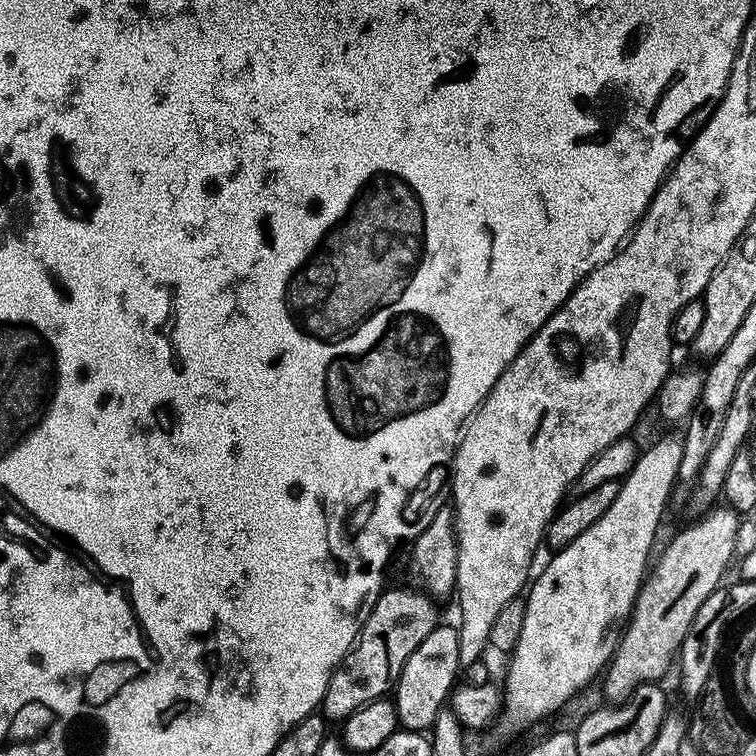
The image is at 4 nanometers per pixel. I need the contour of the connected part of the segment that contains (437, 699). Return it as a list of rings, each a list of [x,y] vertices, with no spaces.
[[[441,623],[426,638],[422,638],[422,646],[406,658],[406,666],[400,679],[396,682],[394,699],[400,728],[409,732],[423,733],[431,729],[440,712],[445,711],[450,700],[450,693],[457,683],[456,671],[461,671],[462,665],[458,658],[458,642],[460,633],[455,627]]]

